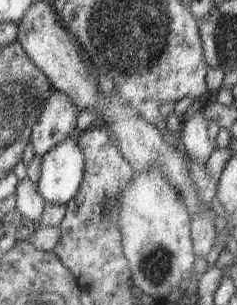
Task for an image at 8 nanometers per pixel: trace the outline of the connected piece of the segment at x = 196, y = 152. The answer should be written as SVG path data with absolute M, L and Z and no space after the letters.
M199 105L182 124L182 143L192 161L206 163L212 152L215 151L216 142L207 132L209 121L203 116Z

